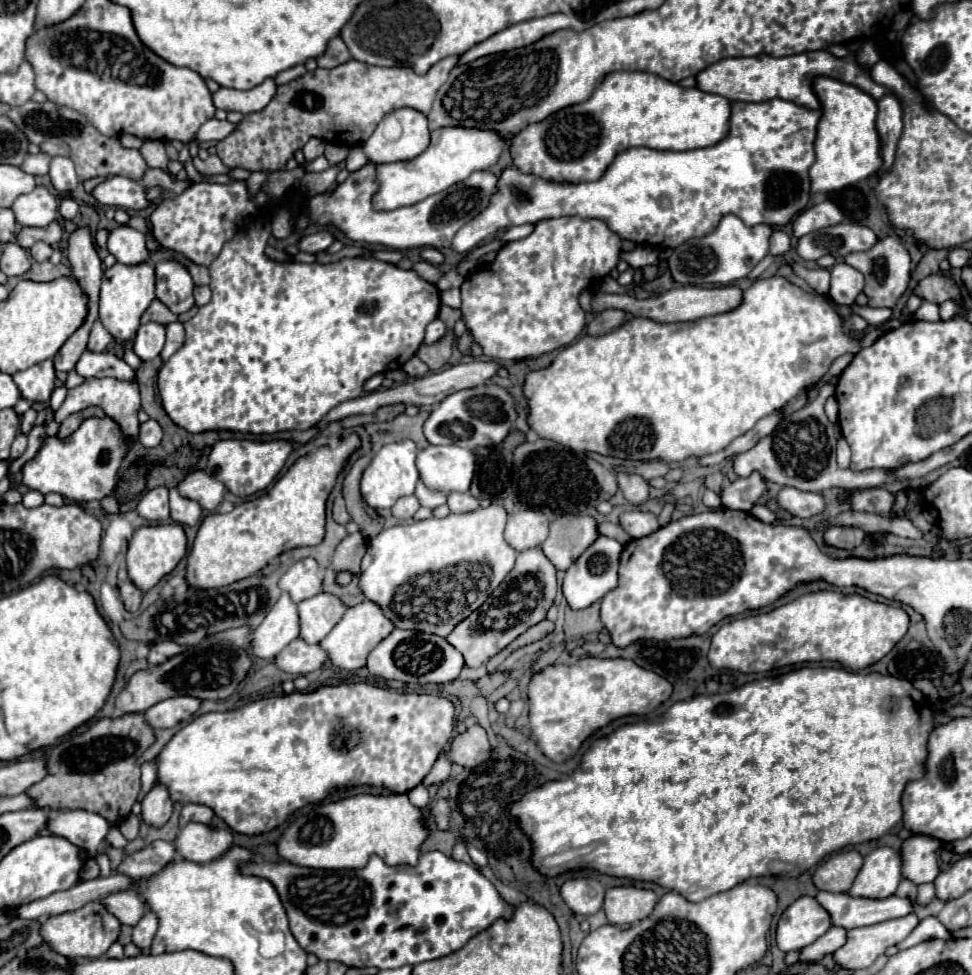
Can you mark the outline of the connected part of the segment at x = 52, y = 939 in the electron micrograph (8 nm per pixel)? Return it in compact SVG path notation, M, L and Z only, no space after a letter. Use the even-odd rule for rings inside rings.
M96 901L96 903L86 903L76 911L44 919L40 933L44 941L52 947L52 951L68 959L98 959L108 951L108 947L114 941L118 941L120 921L112 913L108 913L108 909L100 901Z

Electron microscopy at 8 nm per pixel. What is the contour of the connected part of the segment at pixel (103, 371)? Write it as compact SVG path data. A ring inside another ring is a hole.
M86 349L80 357L80 361L76 363L76 373L82 377L114 377L114 379L132 379L134 369L128 367L120 357L116 357L114 353L102 351L90 351Z

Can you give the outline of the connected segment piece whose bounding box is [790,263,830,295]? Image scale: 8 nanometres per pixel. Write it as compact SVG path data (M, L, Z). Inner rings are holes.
M790 263L790 267L792 267L794 273L796 273L798 277L802 277L816 293L820 293L820 295L826 295L826 293L828 293L828 287L830 287L830 271L828 271L828 269L810 271L810 269L804 269L800 263Z

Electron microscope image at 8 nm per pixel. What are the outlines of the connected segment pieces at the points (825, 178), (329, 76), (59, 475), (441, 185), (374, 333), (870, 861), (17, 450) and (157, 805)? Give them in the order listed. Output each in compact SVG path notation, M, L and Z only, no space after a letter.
M816 77L812 89L822 103L822 117L816 127L816 161L810 167L810 193L840 191L874 175L880 165L880 139L876 131L876 101L856 85L832 77Z
M444 57L436 65L432 65L428 69L428 73L424 73L424 75L416 75L408 67L374 67L368 63L360 63L356 59L350 59L334 69L316 67L314 71L306 71L302 77L292 79L284 85L278 85L274 99L262 111L244 115L236 133L232 135L234 145L220 145L220 143L216 145L218 157L222 159L222 163L226 167L246 167L250 171L258 171L258 169L278 171L278 169L284 169L284 165L292 157L292 153L296 149L302 149L310 137L320 137L328 143L348 145L348 147L362 145L372 135L372 131L382 121L382 117L394 109L412 107L412 109L418 109L424 115L428 115L432 101L436 97L436 91L446 83L448 73L456 65L456 61L458 61L458 57Z
M88 417L66 439L56 435L46 437L34 459L22 467L22 483L28 489L36 489L40 493L60 493L68 501L100 501L116 489L118 469L134 441L136 439L126 435L120 423L112 417Z
M440 127L432 131L432 141L422 155L410 161L378 165L380 191L374 197L374 207L390 211L418 203L420 199L426 199L434 193L440 193L452 187L454 183L468 179L474 171L484 171L492 167L506 147L508 139L502 137L498 131L470 129L470 127Z
M270 219L264 223L254 223L236 233L232 241L228 241L218 255L218 259L210 265L210 287L212 287L212 301L198 309L198 313L184 323L186 341L178 353L174 353L158 373L158 391L162 399L162 407L166 409L168 417L184 427L186 431L200 433L212 429L230 429L240 433L276 433L276 431L290 431L290 429L310 429L322 417L334 409L336 405L356 399L362 395L362 385L376 373L386 373L400 369L420 347L424 339L426 325L436 319L440 307L440 293L436 285L424 281L416 271L404 271L392 263L384 263L380 259L340 259L334 263L274 263L264 253L264 239L270 237Z
M878 847L864 857L864 865L848 891L854 897L886 899L902 879L902 855L892 847Z
M18 433L16 435L16 439L14 439L14 443L12 443L12 451L10 451L10 461L14 461L14 459L18 459L22 453L26 451L26 435L22 435L22 433Z
M154 785L142 799L142 819L154 827L162 827L174 811L166 785Z

